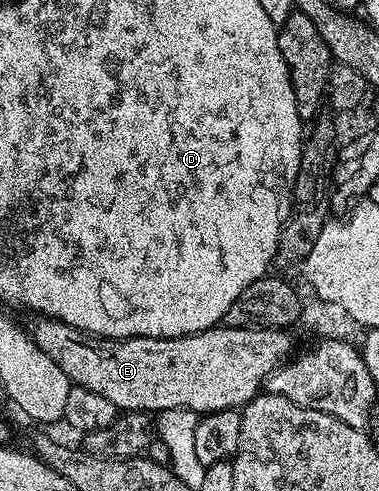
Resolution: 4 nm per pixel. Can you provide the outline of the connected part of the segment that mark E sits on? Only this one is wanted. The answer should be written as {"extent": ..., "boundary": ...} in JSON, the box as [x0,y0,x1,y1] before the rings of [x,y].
{"extent":[32,317,291,414],"boundary":[[[42,317],[39,325],[32,329],[34,342],[68,375],[74,385],[82,385],[96,395],[104,395],[119,411],[140,413],[163,409],[190,409],[203,414],[225,409],[238,409],[258,396],[265,386],[266,376],[291,356],[290,333],[280,329],[231,329],[215,327],[187,337],[95,337],[63,321]]]}

